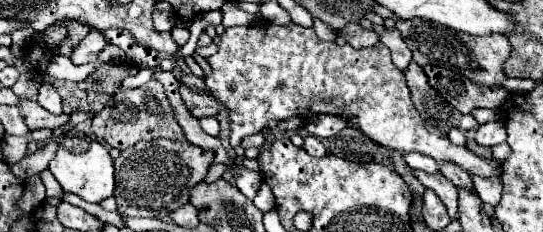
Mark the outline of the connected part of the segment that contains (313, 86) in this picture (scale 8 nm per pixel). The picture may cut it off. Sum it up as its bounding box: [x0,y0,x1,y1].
[204,20,504,178]

